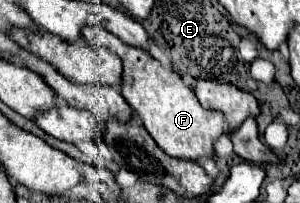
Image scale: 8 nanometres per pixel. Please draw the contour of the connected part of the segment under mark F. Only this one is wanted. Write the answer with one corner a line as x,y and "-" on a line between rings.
85,24
81,34
87,42
105,46
123,60
123,80
119,84
121,94
129,102
129,106
137,110
145,130
151,134
161,150
165,150
169,156
187,160
213,156
213,142
223,134
223,128
227,126
227,120
221,112
211,112
209,108
203,108
193,90
179,78
179,74
165,68
145,50
121,44
121,40
107,32
107,28
99,28
99,24

